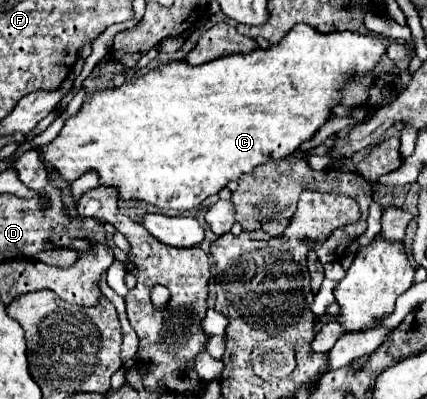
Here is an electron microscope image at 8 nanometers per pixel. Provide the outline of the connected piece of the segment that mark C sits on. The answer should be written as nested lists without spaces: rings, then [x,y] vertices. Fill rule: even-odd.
[[[296,24],[286,38],[282,38],[278,44],[270,46],[268,50],[254,50],[250,54],[234,54],[234,56],[224,56],[200,66],[190,66],[186,60],[172,60],[164,62],[158,68],[150,70],[148,74],[140,76],[134,82],[126,82],[118,88],[106,88],[96,92],[90,100],[84,100],[78,114],[68,118],[60,130],[60,134],[48,142],[46,146],[40,146],[40,158],[46,168],[54,168],[66,182],[78,180],[82,174],[88,170],[96,170],[100,176],[100,186],[112,186],[118,190],[118,200],[142,200],[148,204],[154,204],[158,208],[174,208],[174,210],[192,210],[196,208],[202,200],[206,200],[212,194],[218,194],[222,188],[226,188],[228,182],[238,180],[240,174],[252,172],[256,166],[264,164],[266,160],[276,160],[276,158],[286,158],[290,156],[302,142],[310,140],[316,130],[332,116],[330,108],[338,104],[340,100],[340,90],[342,86],[352,78],[352,74],[364,74],[370,72],[378,62],[380,56],[386,52],[386,48],[392,44],[390,38],[382,34],[358,34],[358,32],[332,32],[332,34],[320,34],[308,24]]]

